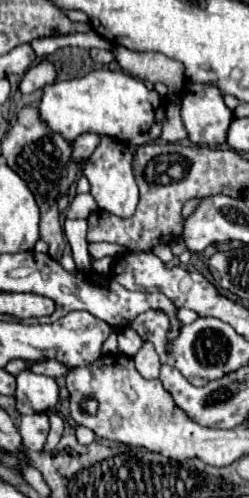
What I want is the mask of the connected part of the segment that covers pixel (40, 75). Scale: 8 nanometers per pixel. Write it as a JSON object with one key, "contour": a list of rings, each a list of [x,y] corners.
{"contour":[[[44,58],[26,70],[26,74],[20,82],[20,90],[22,90],[22,94],[30,94],[34,90],[40,90],[48,82],[54,82],[54,80],[56,80],[56,68],[48,58]]]}

